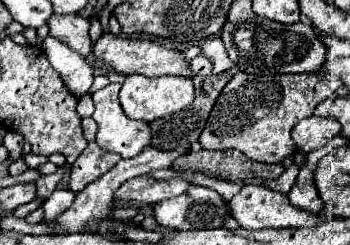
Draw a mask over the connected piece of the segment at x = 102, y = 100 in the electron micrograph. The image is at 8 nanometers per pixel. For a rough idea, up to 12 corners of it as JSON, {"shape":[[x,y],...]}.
{"shape":[[120,84],[92,94],[96,144],[132,158],[150,144],[150,126],[130,120]]}

